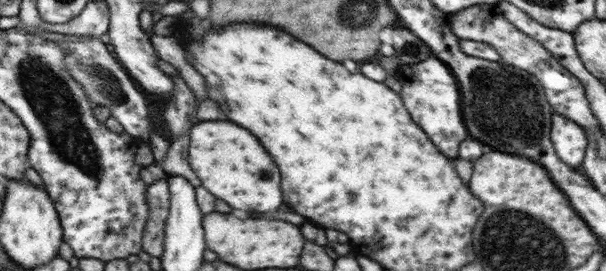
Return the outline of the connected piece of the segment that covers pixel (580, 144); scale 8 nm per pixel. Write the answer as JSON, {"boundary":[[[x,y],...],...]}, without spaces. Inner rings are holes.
{"boundary":[[[552,113],[551,124],[553,124],[553,148],[565,164],[577,166],[584,160],[587,150],[588,137],[584,129],[576,123],[555,113]]]}

